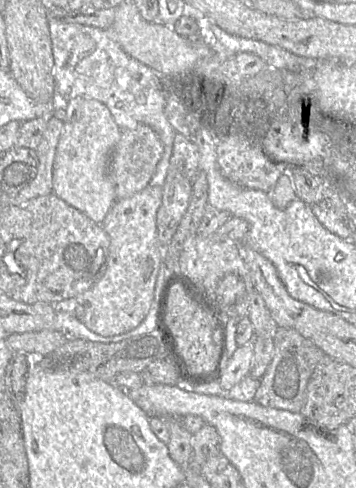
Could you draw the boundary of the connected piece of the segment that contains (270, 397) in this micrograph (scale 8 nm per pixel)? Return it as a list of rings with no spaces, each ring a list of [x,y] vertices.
[[[275,324],[274,356],[260,380],[254,400],[265,407],[301,413],[306,402],[306,388],[317,364],[325,356],[311,340],[304,338],[292,328],[279,327]]]

